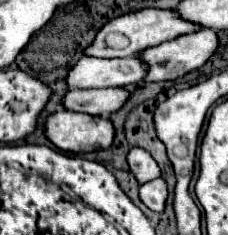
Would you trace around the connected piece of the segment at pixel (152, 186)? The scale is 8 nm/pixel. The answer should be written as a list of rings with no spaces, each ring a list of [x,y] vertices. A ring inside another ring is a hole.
[[[154,178],[140,186],[140,198],[150,210],[162,212],[168,198],[168,184],[164,184],[164,178]]]

